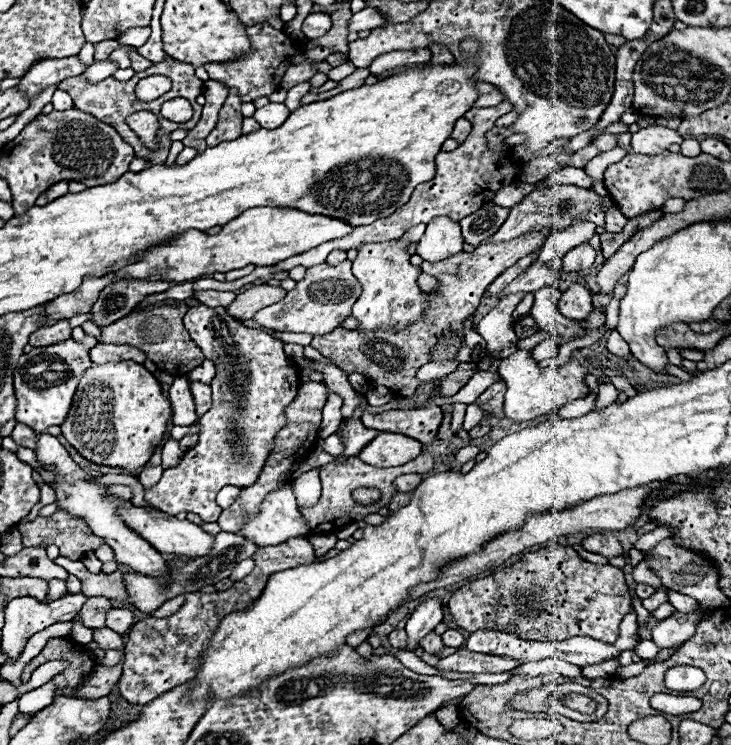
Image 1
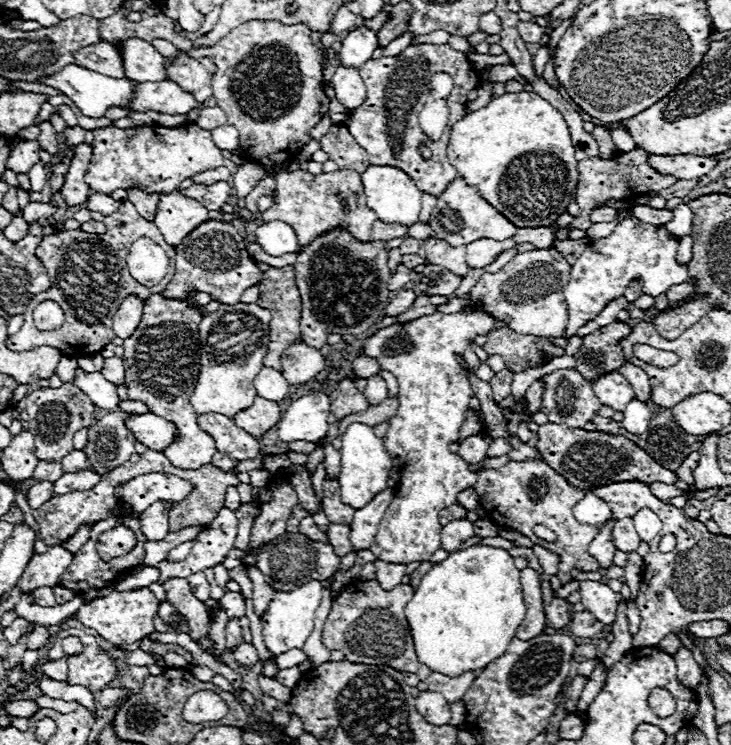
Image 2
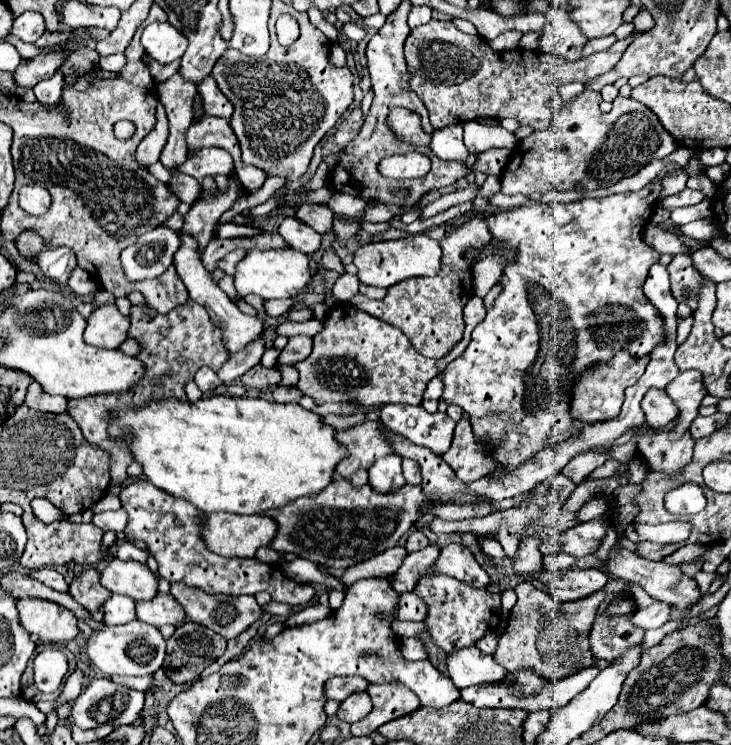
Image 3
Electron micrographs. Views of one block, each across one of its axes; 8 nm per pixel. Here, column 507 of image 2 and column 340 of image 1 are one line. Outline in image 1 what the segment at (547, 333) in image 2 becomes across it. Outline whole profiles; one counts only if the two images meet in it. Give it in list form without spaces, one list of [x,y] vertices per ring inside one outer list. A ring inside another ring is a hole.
[[[344,260],[340,266],[314,266],[306,272],[304,280],[296,282],[296,288],[290,290],[284,300],[256,312],[254,322],[258,322],[262,328],[276,332],[306,332],[312,336],[328,334],[352,314],[352,304],[358,296],[360,282],[354,278],[348,260]]]

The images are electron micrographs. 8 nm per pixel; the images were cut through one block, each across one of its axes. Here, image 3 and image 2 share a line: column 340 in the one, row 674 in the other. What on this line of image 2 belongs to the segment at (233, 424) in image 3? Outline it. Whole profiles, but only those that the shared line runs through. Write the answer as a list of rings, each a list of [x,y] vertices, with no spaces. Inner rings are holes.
[[[474,544],[464,550],[448,554],[446,560],[434,564],[428,574],[424,574],[418,584],[414,598],[406,604],[406,618],[414,636],[414,646],[420,662],[432,666],[434,672],[448,674],[452,678],[468,672],[482,670],[488,662],[504,654],[506,646],[514,638],[516,626],[524,620],[526,606],[522,600],[520,570],[514,566],[514,558],[504,548],[492,548]]]

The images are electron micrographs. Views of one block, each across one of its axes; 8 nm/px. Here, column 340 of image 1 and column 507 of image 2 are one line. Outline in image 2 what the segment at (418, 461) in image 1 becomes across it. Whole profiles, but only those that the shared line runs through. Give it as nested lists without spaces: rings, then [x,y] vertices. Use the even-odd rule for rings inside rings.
[[[510,460],[506,466],[494,468],[494,470],[480,470],[478,472],[478,482],[474,486],[480,506],[488,512],[490,520],[494,520],[498,526],[502,528],[512,528],[522,532],[524,536],[528,536],[534,544],[544,546],[550,552],[556,552],[560,556],[560,564],[558,564],[558,580],[562,584],[570,582],[570,570],[576,566],[582,572],[594,572],[598,570],[598,562],[594,556],[588,554],[588,546],[590,542],[596,538],[598,528],[596,526],[588,526],[588,524],[580,524],[574,514],[572,508],[576,506],[576,502],[580,502],[580,498],[584,498],[584,492],[570,486],[556,470],[552,470],[548,464],[544,462],[514,462]],[[536,524],[544,524],[546,528],[550,528],[552,532],[556,532],[556,542],[546,542],[534,536],[532,528]]]

